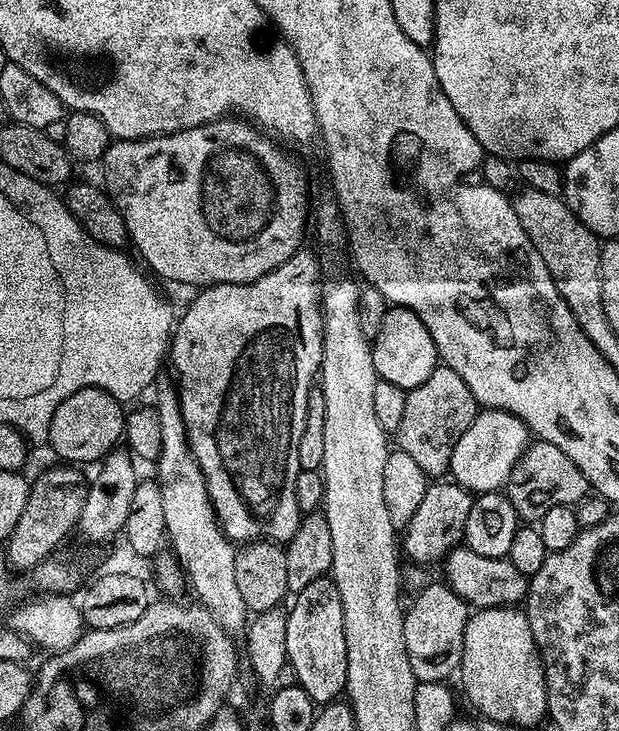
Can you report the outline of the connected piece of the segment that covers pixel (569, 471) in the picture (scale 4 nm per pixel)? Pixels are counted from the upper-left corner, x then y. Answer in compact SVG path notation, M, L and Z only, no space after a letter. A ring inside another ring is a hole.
M536 438L529 443L522 458L514 466L506 485L506 495L517 516L524 522L539 522L546 510L554 506L575 506L589 495L588 479L550 442ZM532 520L532 521L528 521Z

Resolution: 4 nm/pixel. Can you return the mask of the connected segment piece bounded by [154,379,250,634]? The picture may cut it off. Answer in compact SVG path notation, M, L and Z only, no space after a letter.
M171 379L162 380L154 388L154 393L156 392L154 407L162 428L162 448L160 456L154 461L154 467L156 467L154 479L162 490L162 514L166 514L164 534L167 543L172 543L173 549L171 548L171 551L184 569L185 577L190 581L190 588L192 584L192 592L196 595L193 597L226 631L230 634L237 634L236 632L240 634L245 631L246 621L249 619L250 613L242 600L241 592L237 589L238 581L234 579L237 549L234 547L233 541L229 540L223 530L220 529L220 524L216 520L216 512L212 509L210 494L206 490L206 480L198 462L192 456L186 438L186 426L182 422L178 389Z

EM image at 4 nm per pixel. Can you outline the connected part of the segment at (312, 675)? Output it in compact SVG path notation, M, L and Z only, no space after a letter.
M331 575L314 578L310 586L295 593L292 609L286 615L287 667L292 670L295 683L299 684L317 705L331 704L345 691L346 678L346 630L342 614L342 598Z

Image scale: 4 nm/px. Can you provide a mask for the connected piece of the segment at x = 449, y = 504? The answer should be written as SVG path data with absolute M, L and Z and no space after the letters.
M444 482L429 483L421 505L418 510L414 510L410 522L402 528L403 555L407 559L409 556L416 564L439 565L464 539L466 517L470 515L473 493L455 482L440 483Z

